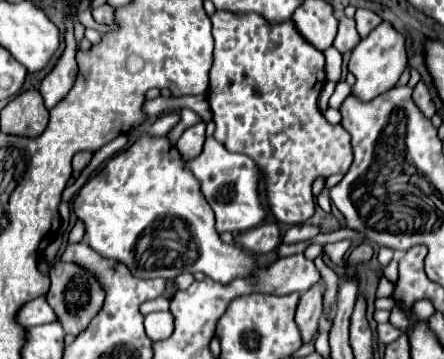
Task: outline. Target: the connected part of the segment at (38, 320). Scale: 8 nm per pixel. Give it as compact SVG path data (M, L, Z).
M38 297L36 301L30 301L28 305L24 305L24 309L20 309L20 317L18 321L24 327L34 327L34 325L46 325L46 323L54 323L56 313L50 309L50 305L46 303L46 297Z

